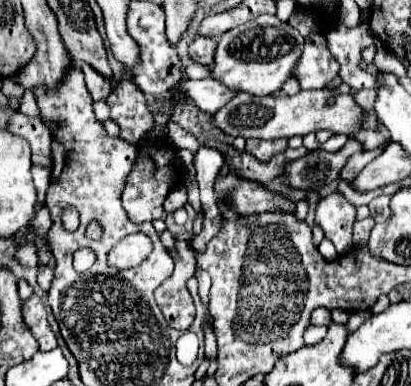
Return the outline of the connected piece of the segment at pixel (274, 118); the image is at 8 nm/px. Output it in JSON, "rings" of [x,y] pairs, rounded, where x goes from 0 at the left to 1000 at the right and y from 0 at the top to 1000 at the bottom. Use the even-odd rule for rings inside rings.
{"rings":[[[808,231],[779,236],[730,236],[710,251],[701,246],[647,246],[618,251],[603,241],[584,241],[564,251],[530,293],[521,293],[516,313],[540,345],[560,355],[594,355],[594,360],[706,360],[715,350],[749,350],[779,334],[798,334],[808,345],[852,350],[856,339],[876,339],[881,329],[881,288],[856,256],[856,246],[813,246]],[[813,251],[813,272],[798,277],[793,256]]]}

